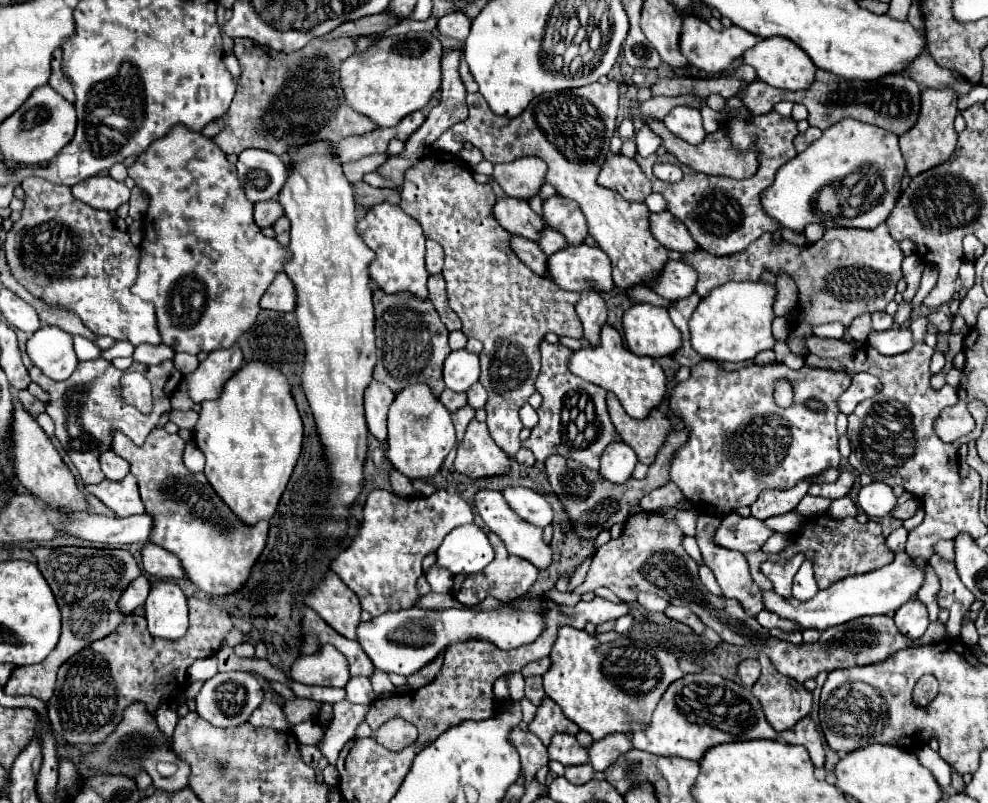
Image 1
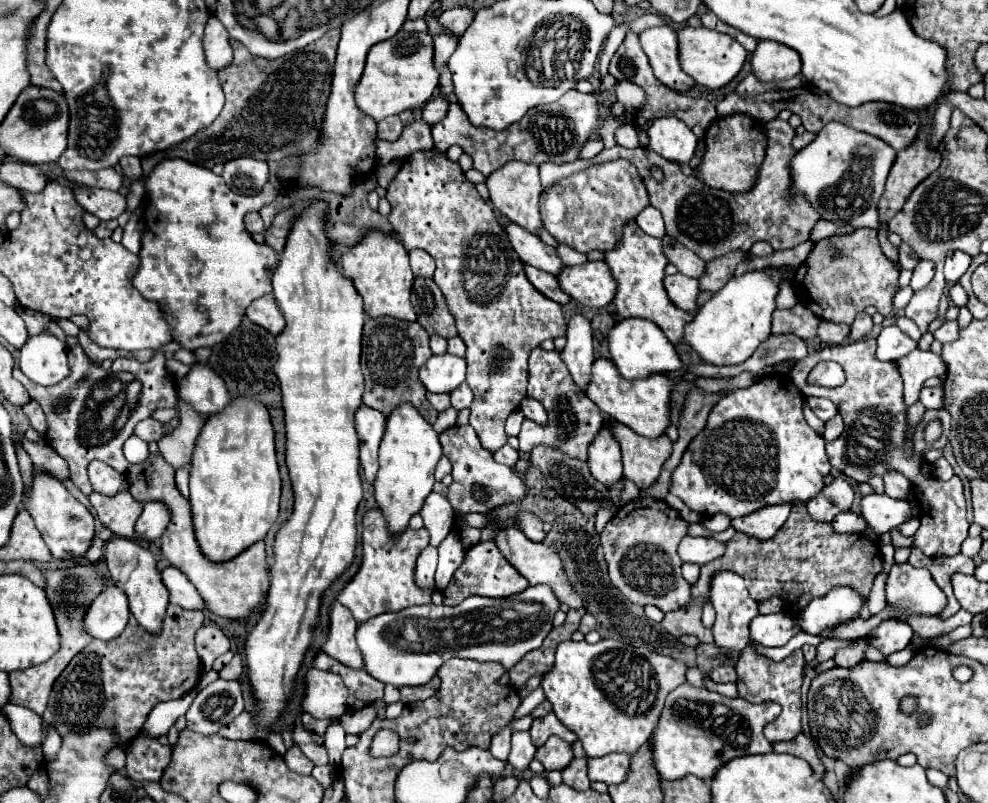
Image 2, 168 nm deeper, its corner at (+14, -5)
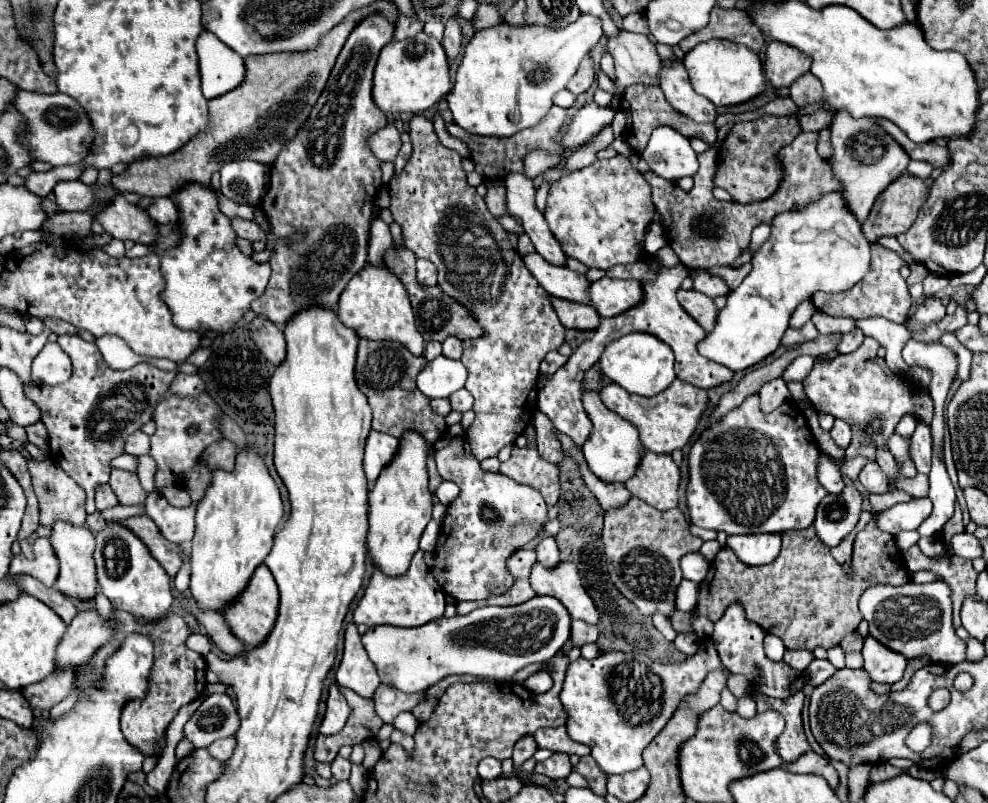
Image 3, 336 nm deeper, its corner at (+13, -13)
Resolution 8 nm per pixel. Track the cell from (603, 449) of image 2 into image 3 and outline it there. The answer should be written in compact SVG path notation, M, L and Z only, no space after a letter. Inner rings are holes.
M582 382L582 402L586 408L586 414L590 416L594 428L590 438L586 440L586 444L582 446L584 458L588 462L588 468L602 480L602 482L626 482L628 478L634 476L636 466L640 462L640 456L644 452L644 446L638 440L638 430L628 422L622 420L622 416L618 416L616 412L610 412L596 390L586 388L586 384Z

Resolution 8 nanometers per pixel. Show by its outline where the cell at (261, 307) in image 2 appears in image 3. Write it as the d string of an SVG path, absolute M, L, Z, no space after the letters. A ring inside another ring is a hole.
M256 316L250 322L250 338L272 364L278 366L284 360L286 356L284 332L276 324L270 324L270 320L266 320L264 316Z

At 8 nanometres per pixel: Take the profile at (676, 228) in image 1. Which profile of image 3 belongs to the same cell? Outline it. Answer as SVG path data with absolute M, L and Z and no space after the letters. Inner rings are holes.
M688 270L688 278L694 276L694 290L710 296L710 298L716 298L720 294L728 294L728 286L724 284L724 280L720 276L712 276L708 274L708 270Z

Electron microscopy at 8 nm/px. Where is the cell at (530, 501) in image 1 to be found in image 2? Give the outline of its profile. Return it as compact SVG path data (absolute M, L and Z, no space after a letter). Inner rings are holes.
M529 512L521 514L519 524L521 524L523 534L525 534L529 540L533 540L533 542L543 542L543 540L545 540L547 534L545 534L545 530L543 530L543 522L541 522L539 518L535 518L533 514L529 514Z

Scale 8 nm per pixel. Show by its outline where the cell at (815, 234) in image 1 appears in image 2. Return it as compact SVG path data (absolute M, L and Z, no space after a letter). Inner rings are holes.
M819 220L819 224L811 230L811 240L817 242L817 240L823 240L823 238L829 238L829 236L841 236L845 230L845 226L835 226L833 222L829 220Z

